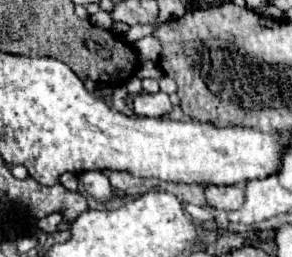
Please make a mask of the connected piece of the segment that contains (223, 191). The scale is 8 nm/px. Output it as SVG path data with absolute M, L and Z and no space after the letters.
M233 184L233 186L207 186L205 188L207 204L221 210L237 210L245 200L245 186Z

